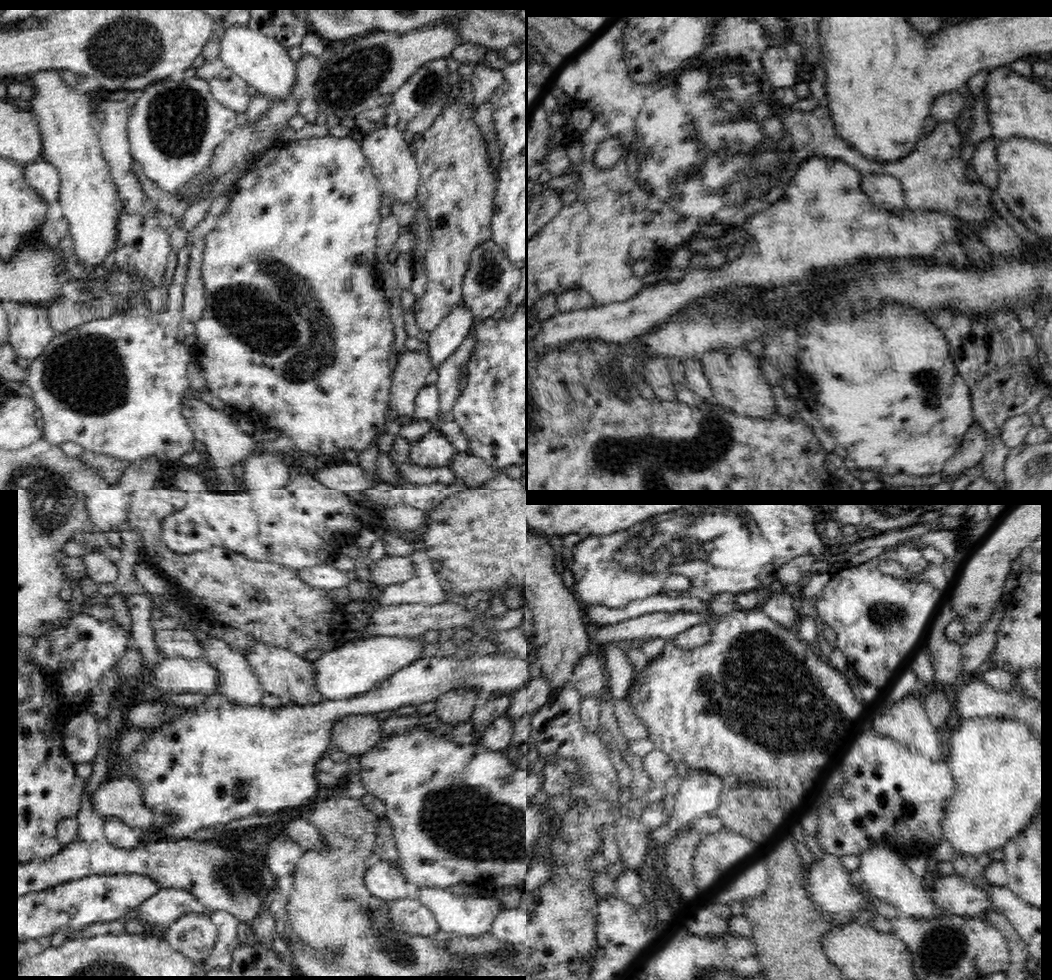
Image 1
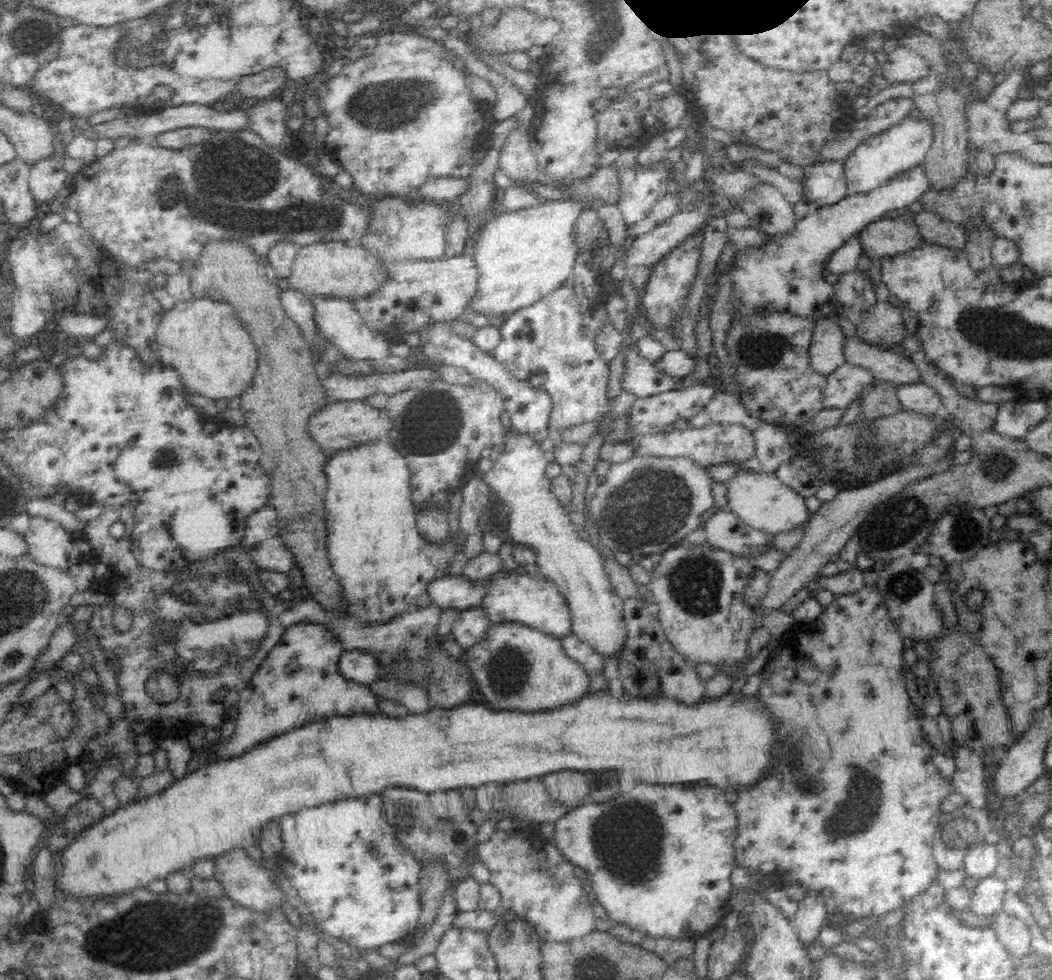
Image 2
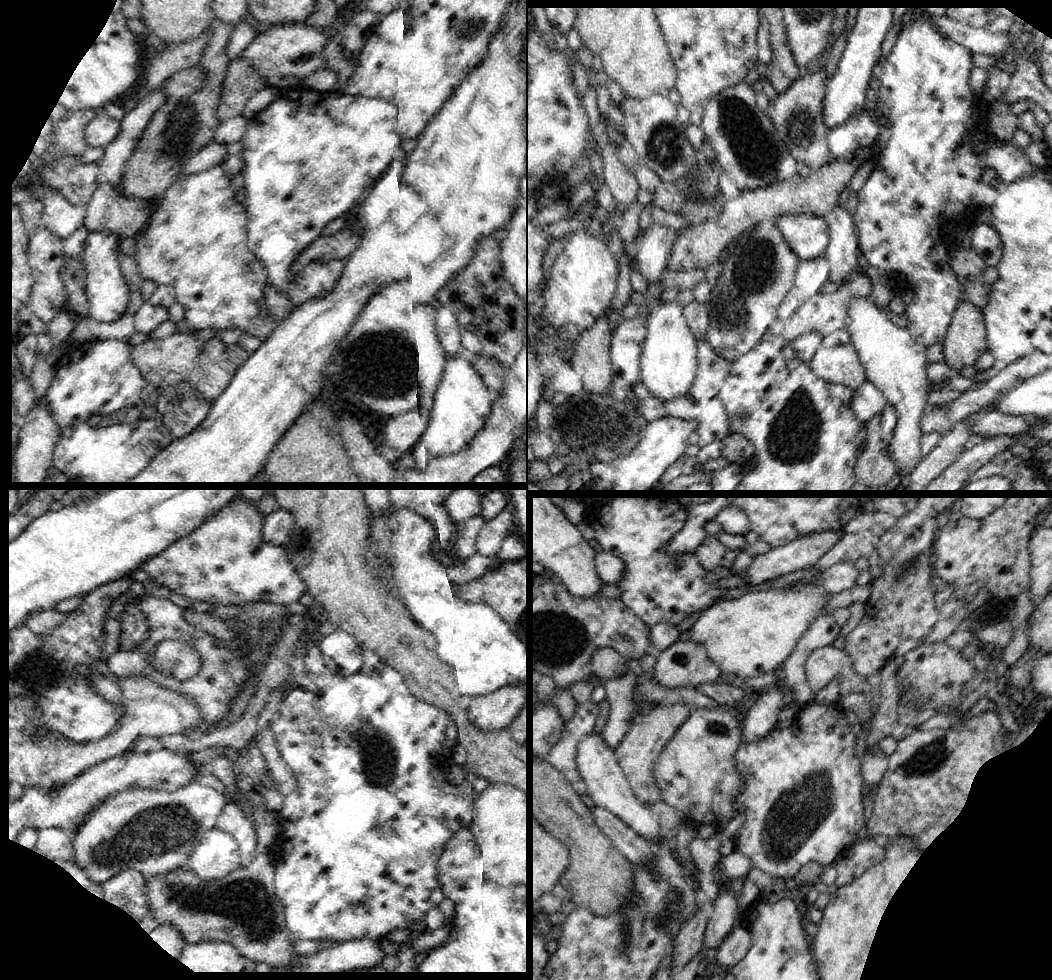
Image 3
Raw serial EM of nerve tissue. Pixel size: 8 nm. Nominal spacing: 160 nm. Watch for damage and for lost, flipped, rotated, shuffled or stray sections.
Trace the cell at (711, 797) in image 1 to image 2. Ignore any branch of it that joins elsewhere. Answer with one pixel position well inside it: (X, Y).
(78, 325)

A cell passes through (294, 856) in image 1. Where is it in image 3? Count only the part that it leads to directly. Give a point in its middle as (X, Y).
(835, 359)

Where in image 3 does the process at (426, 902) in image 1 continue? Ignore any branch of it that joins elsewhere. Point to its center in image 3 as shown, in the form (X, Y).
(861, 128)

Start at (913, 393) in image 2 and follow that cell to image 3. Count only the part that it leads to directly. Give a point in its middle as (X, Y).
(808, 236)

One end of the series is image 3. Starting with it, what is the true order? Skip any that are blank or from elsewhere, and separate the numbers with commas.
3, 2, 1

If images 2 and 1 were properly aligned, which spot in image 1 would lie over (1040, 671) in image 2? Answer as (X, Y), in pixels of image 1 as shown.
(493, 205)

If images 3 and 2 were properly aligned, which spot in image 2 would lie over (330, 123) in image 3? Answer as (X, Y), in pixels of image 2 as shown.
(693, 860)

